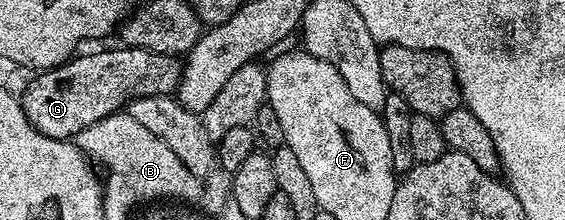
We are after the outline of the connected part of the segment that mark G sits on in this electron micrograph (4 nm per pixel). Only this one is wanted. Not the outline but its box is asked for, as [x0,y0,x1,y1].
[21,47,183,140]

